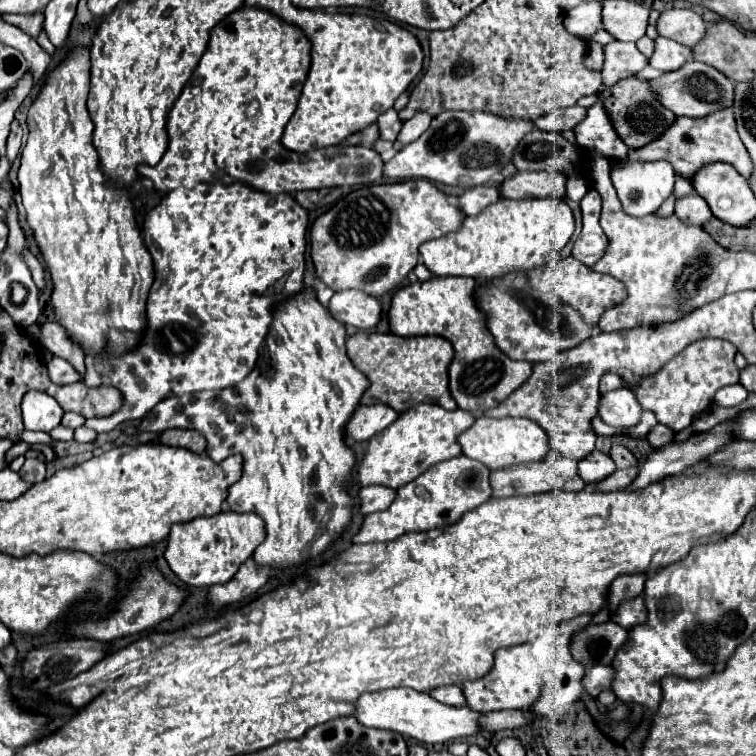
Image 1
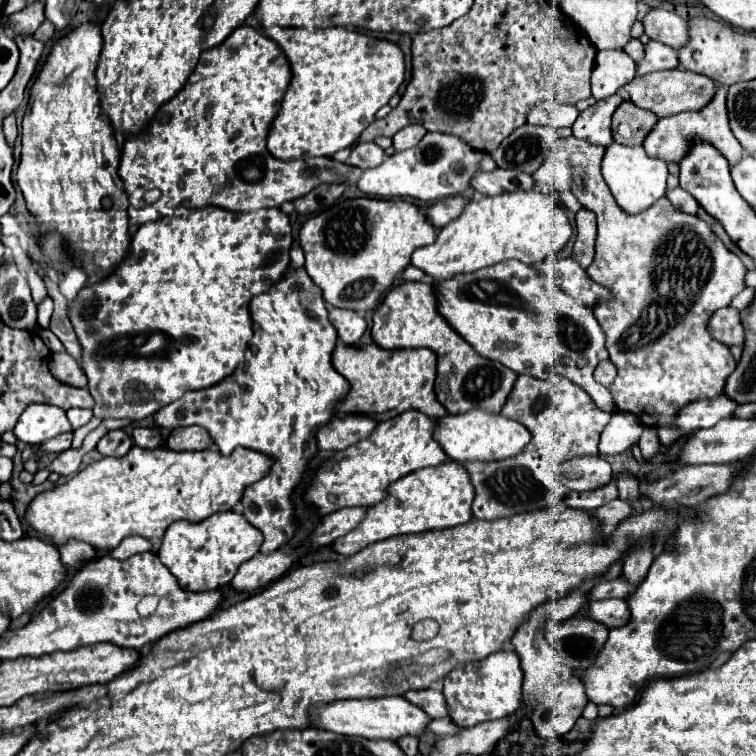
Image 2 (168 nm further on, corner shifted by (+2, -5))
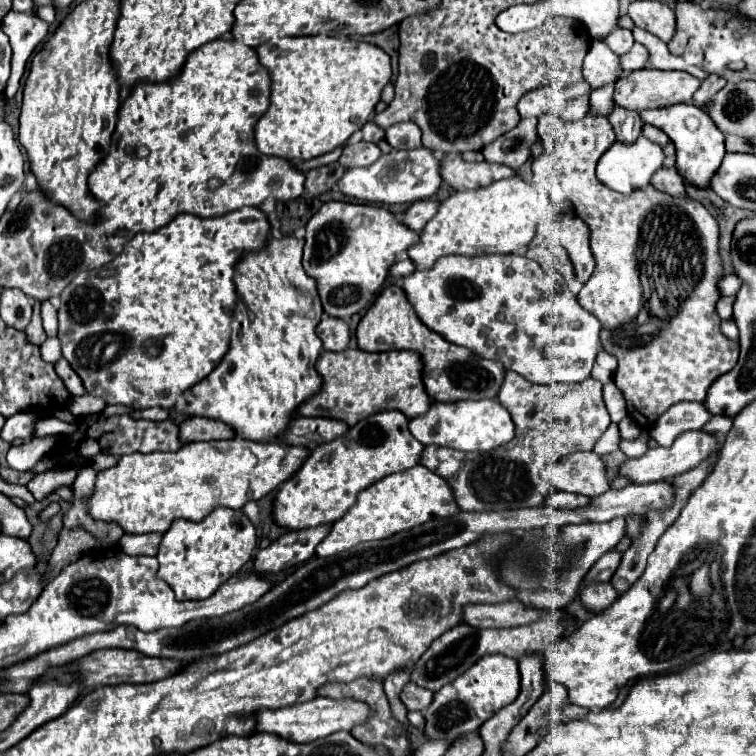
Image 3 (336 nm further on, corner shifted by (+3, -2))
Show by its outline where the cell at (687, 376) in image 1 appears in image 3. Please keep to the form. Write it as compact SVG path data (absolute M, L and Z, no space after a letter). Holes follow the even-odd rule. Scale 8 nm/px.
M546 114L546 116L540 116L538 118L538 137L544 148L544 153L546 153L548 161L551 162L552 168L554 168L554 172L556 172L556 178L552 180L552 184L548 184L548 186L538 186L538 184L534 184L536 186L536 190L538 190L538 198L548 198L552 194L558 195L558 191L560 192L560 200L561 194L563 199L563 192L561 193L562 186L564 186L564 192L566 192L566 196L572 200L572 204L574 204L574 208L576 208L576 214L590 226L590 232L592 232L592 236L590 236L590 248L592 248L592 254L594 254L594 260L596 260L596 268L594 268L594 272L592 272L592 276L590 276L590 280L582 286L582 290L580 290L580 294L578 294L578 302L582 304L582 308L586 308L588 312L592 312L600 322L602 322L602 332L600 332L600 342L602 342L602 348L606 350L606 352L610 352L612 356L616 356L618 358L618 370L616 370L616 374L614 374L614 384L618 386L618 390L624 394L624 398L626 398L626 408L628 408L628 416L638 424L638 426L642 426L642 428L650 428L652 424L654 424L654 420L658 420L658 416L662 416L662 412L666 412L666 408L670 408L672 404L676 404L676 402L682 402L682 400L704 400L706 398L706 394L708 394L708 388L712 386L712 382L716 380L716 378L720 378L722 374L726 374L728 370L732 370L734 366L736 366L736 360L738 360L738 341L728 340L722 332L720 332L720 316L718 316L718 312L716 312L716 302L720 300L720 288L718 288L718 282L722 280L722 272L724 272L724 264L722 264L722 256L720 256L720 246L718 246L718 240L720 240L720 234L718 234L718 222L710 216L710 212L698 202L698 200L692 200L692 198L674 198L674 196L666 196L664 192L658 192L656 188L646 188L646 190L638 190L638 192L634 192L634 196L622 196L622 194L618 194L618 192L614 192L614 190L610 190L610 188L606 188L598 178L596 178L596 174L594 174L594 168L596 168L596 162L600 160L600 156L614 144L614 140L616 140L616 136L614 136L614 130L610 128L610 122L608 120L602 120L602 116L600 118L596 118L596 116L590 116L590 114L586 114L582 120L578 120L578 122L564 122L564 120L560 120L556 114Z

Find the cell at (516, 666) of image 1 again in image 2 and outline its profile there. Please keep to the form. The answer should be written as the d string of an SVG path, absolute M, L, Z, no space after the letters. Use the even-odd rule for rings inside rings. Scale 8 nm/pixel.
M497 651L479 663L455 667L455 671L443 679L443 695L451 721L459 727L473 727L483 721L511 715L521 705L521 683L523 671L519 667L519 657L513 651Z

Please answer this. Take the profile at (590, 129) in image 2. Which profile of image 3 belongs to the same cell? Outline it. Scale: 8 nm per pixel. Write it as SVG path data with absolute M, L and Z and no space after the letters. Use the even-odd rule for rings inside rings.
M614 84L592 90L592 94L590 94L590 114L592 116L610 116L614 108L616 108Z

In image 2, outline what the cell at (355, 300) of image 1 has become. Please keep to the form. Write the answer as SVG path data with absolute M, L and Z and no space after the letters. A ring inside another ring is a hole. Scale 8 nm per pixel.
M331 309L329 321L335 327L339 341L343 341L347 345L357 343L359 337L363 335L363 331L367 329L365 319L359 313L349 311L349 309Z

